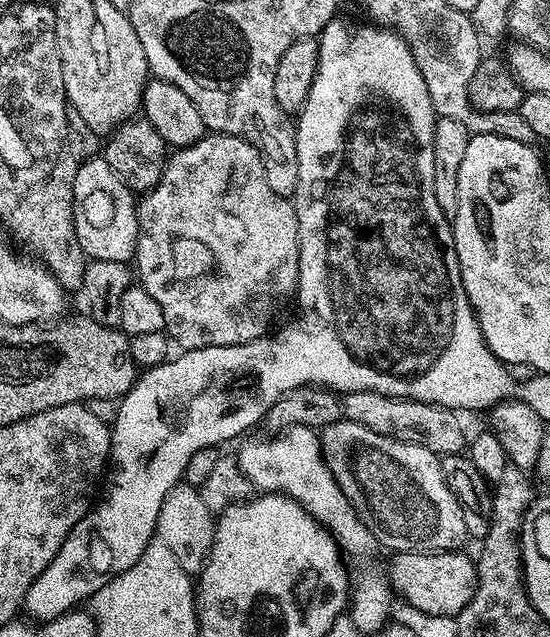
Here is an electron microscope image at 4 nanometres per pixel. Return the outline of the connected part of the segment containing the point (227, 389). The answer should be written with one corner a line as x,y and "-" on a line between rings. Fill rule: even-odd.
342,17
331,19
325,29
322,30
321,36
318,39
318,68
316,69
316,77
312,81
312,89
308,93
308,101
304,101
301,111
296,116
296,161
300,165
300,177
296,181
296,193
292,196
294,212
296,213
296,221
298,222
298,248
300,249
300,265
298,266
298,290
296,292
296,300
298,299
298,316
291,321
287,327
282,327
278,332
267,333
261,339
253,339
244,345
224,345
223,347
205,347
204,349
196,349
195,351
182,351
175,354
173,357
166,360
165,363
159,363
157,367
152,367
143,370
141,374
135,378
132,389
127,395
122,396
118,403
118,416
116,421
110,427
110,458
108,460
108,479
110,475
110,488
106,491
106,496
99,498
97,502
91,506
88,514
78,522
72,529
72,533
68,533
68,537
64,541
64,545
60,545
60,553
56,553
56,557
52,557
52,561
48,561
48,569
44,569
44,573
40,573
40,577
36,577
36,581
32,581
32,585
26,594
26,602
24,611
31,615
31,620
34,621
49,621
66,615
69,611
75,610
79,605
85,604
93,599
95,593
104,585
108,585
108,581
114,576
124,573
128,569
132,569
132,565
136,565
136,561
140,561
140,553
144,553
144,549
155,538
158,529
158,518
160,517
160,505
164,503
164,497
168,494
175,484
181,482
184,477
188,461
192,458
192,453
196,453
206,446
217,446
224,444
225,439
234,439
237,435
245,433
249,427
254,427
263,422
268,413
268,409
272,409
272,405
281,395
287,395
292,389
297,387
324,387
335,393
345,393
348,391
375,391
376,393
384,393
392,397
400,397
401,399
411,399
412,401
424,401
425,403
435,403
441,407
449,407
455,413
463,413
462,411
482,411
493,409
499,403
505,403
510,400
522,401
522,382
516,382
516,375
513,370
502,360
497,359
492,353
490,346
484,341
484,333
478,324
478,317
474,313
474,307
470,303
468,293
464,289
464,281
460,273
460,261
456,253
456,245
454,244
454,229
451,220
447,219
446,214
440,209
440,205
436,205
436,193
432,193
432,177
434,176
434,154
432,153
432,141
434,140
434,106
428,97
428,87
424,85
424,77
420,77
420,69
416,69
416,61
412,57
412,53
408,49
408,45
401,39
398,32
393,29
387,29
377,25
365,25
361,27
358,23
345,23

